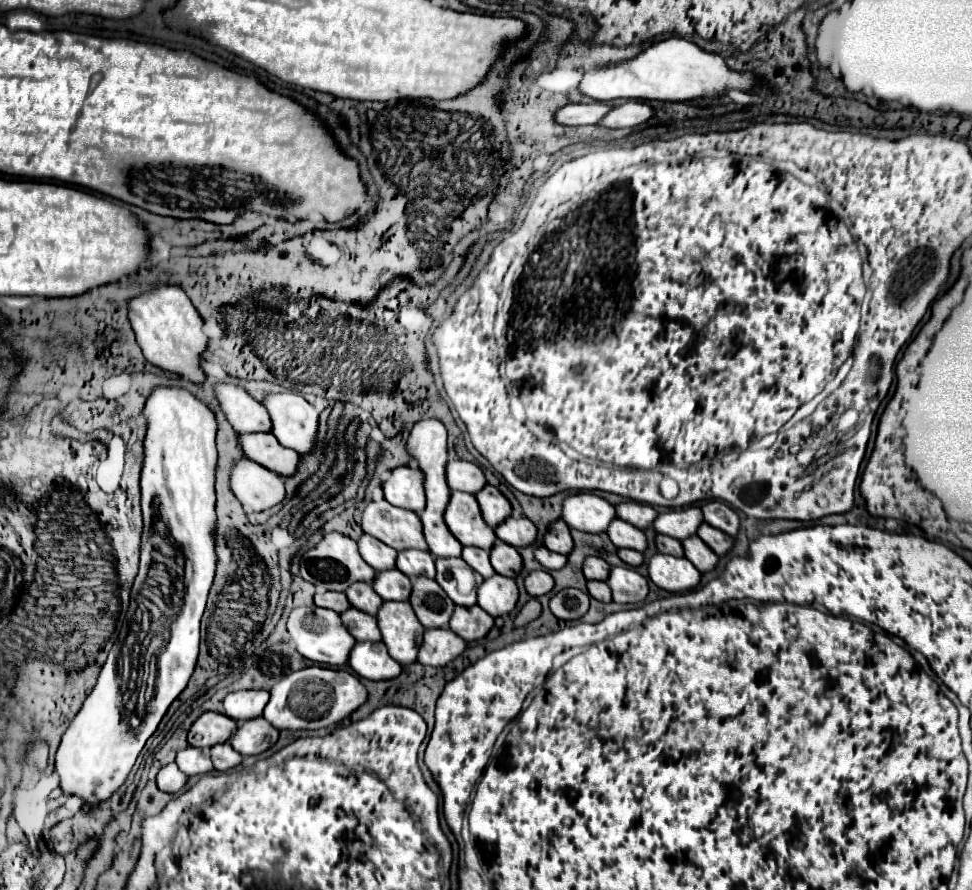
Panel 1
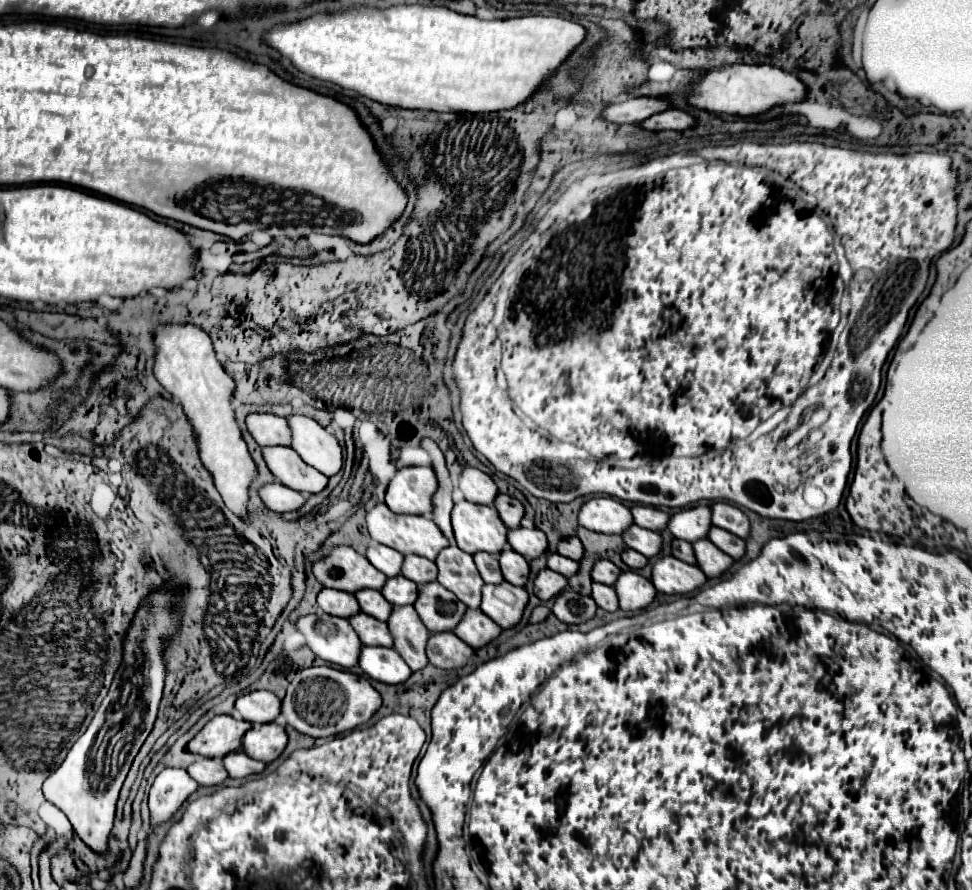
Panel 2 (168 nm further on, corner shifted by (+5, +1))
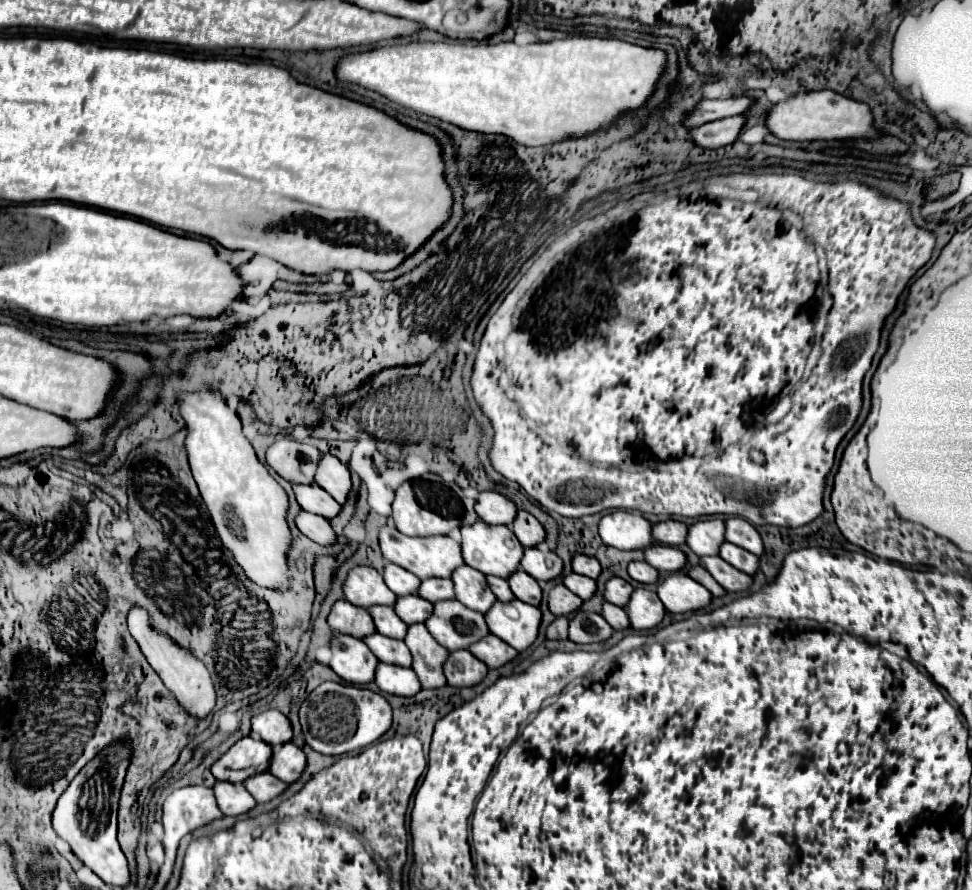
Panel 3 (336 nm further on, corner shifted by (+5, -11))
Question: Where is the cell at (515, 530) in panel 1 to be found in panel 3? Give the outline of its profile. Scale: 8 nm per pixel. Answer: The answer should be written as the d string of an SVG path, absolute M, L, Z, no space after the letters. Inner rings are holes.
M526 548L520 566L538 582L556 580L564 568L562 560L552 550L542 550L542 548Z

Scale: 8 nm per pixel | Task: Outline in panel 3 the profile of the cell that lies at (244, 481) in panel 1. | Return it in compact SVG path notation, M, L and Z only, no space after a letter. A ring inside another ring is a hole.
M300 512L296 516L296 526L314 542L318 542L320 546L334 546L338 542L338 536L334 532L334 528L330 526L330 522L322 516L310 514L310 512Z

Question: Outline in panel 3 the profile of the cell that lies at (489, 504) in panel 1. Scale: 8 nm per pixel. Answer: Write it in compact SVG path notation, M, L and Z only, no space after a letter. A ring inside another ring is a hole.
M520 510L514 524L512 524L514 534L518 536L518 540L522 542L524 548L534 548L538 544L542 544L546 540L546 530L544 526L528 512Z

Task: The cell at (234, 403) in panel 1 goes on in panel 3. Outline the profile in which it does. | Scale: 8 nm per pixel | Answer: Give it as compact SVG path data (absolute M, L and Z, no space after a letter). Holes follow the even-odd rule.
M278 440L266 452L268 464L288 482L296 484L314 484L314 472L322 452L310 444L294 440Z

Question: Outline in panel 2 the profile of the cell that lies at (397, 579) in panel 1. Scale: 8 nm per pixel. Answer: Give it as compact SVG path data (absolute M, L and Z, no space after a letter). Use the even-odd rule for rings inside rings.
M402 574L388 578L380 592L392 606L414 604L414 600L418 598L418 586L414 582L410 582L408 578L404 578Z

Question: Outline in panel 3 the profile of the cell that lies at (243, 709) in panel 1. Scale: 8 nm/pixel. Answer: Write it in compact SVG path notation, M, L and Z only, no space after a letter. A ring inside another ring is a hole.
M268 710L252 718L252 732L256 732L266 744L286 744L292 740L292 724L290 720L278 712Z

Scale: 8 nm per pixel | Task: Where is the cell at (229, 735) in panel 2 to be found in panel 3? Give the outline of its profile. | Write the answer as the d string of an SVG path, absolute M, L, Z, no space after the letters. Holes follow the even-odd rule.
M250 736L238 740L214 766L212 774L222 782L244 782L256 772L266 772L270 768L272 746L254 740Z

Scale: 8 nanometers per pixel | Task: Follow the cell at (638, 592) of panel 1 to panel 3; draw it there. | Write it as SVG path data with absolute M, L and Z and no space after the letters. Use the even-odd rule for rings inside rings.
M636 588L626 606L626 612L630 616L630 624L634 630L652 630L662 622L666 608L656 592L650 592L646 588Z

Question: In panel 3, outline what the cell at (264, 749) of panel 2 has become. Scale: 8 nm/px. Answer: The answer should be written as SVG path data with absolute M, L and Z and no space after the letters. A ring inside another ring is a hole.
M292 742L274 746L272 750L274 754L272 754L270 772L288 784L296 782L306 768L306 754Z

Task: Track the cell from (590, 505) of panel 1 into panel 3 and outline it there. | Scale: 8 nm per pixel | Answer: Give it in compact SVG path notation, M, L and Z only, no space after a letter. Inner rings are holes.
M616 510L600 520L600 538L618 550L640 550L654 544L652 522L644 516Z

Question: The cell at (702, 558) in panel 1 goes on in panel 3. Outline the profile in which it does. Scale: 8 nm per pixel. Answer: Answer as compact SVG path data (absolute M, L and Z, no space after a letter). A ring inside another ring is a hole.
M706 556L702 558L704 568L714 576L714 580L724 586L728 592L742 592L752 586L752 576L736 570L728 562L724 562L720 556Z

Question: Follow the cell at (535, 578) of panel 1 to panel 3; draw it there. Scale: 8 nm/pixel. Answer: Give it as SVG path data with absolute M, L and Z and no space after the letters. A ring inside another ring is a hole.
M558 584L556 588L550 590L548 606L550 606L550 612L554 616L568 616L568 614L576 612L582 606L582 598L578 598L576 594L572 594L566 586Z

